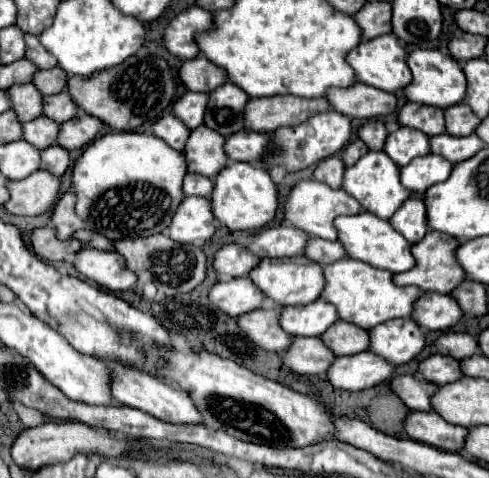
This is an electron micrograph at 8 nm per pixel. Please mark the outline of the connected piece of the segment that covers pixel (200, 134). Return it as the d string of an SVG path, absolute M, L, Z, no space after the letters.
M207 126L195 128L191 132L183 154L187 158L189 172L207 176L211 180L229 164L225 152L225 138Z

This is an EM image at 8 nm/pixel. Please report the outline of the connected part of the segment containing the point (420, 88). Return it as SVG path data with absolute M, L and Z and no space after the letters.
M413 50L407 60L415 80L405 88L405 96L411 102L421 102L427 106L439 106L439 108L449 108L465 100L467 96L467 76L459 62L441 50Z

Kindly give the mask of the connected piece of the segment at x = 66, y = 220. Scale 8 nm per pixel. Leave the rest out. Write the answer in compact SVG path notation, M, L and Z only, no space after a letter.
M65 192L53 208L53 224L59 240L69 240L77 230L87 228L85 220L75 212L75 194Z

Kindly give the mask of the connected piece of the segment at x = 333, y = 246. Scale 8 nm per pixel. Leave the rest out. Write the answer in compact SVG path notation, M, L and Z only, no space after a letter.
M311 238L309 244L307 244L305 256L319 262L319 264L333 264L341 258L347 258L347 252L345 252L343 244L339 244L339 240L329 242L329 240L323 240L323 238Z

